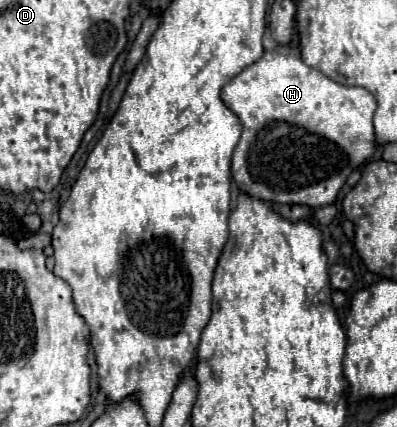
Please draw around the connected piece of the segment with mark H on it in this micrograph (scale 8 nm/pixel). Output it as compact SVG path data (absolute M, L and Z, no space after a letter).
M276 47L266 51L260 61L246 67L222 89L224 105L240 119L242 137L232 157L232 177L240 193L276 203L276 205L308 205L312 209L332 205L338 199L348 175L376 153L376 137L372 117L376 97L364 87L348 87L332 81L324 73L302 61L300 47Z

